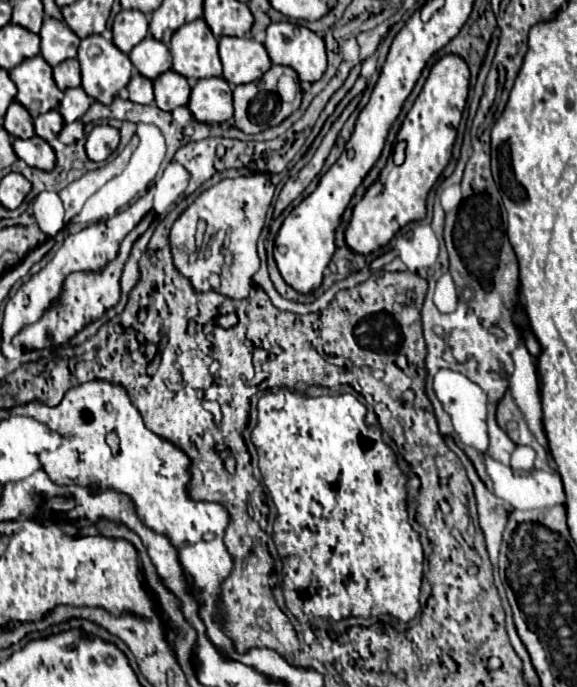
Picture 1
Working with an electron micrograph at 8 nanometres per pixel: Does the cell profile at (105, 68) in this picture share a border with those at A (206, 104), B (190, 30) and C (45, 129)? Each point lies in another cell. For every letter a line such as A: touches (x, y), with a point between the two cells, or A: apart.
A: apart
B: apart
C: apart

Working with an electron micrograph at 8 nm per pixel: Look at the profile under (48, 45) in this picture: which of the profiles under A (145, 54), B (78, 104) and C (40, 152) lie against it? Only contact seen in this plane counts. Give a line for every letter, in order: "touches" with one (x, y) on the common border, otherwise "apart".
A: apart
B: apart
C: apart

